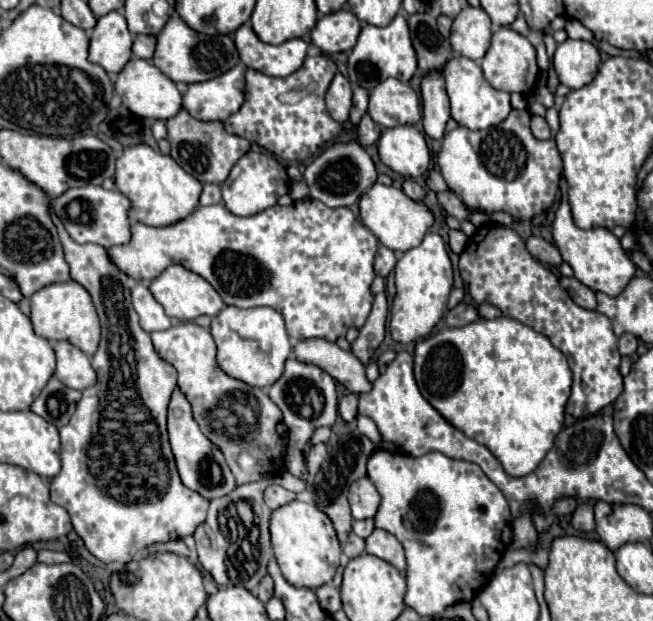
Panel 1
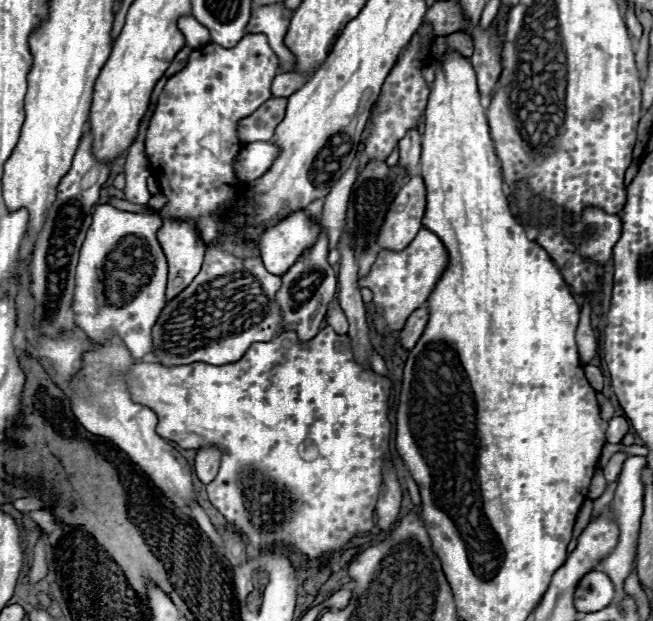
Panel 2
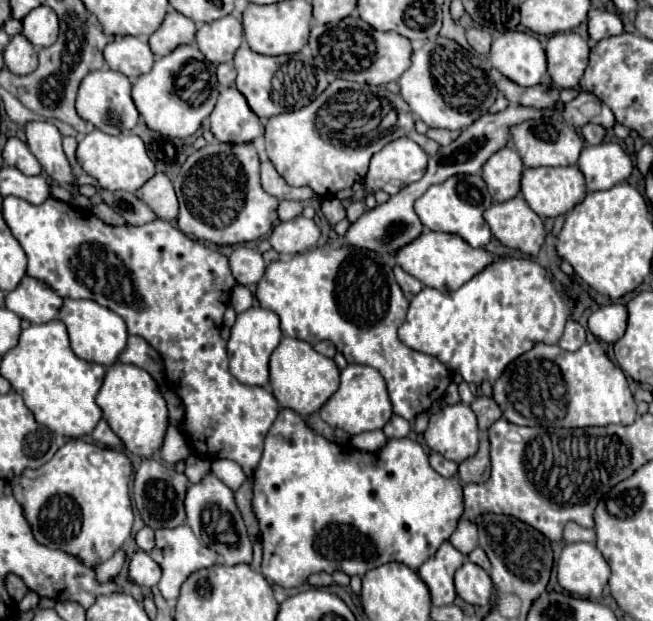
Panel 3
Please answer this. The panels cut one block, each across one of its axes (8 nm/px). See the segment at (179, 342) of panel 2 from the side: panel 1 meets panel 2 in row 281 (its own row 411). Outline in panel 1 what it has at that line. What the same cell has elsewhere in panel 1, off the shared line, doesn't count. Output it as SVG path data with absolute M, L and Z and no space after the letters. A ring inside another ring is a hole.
M182 322L168 330L152 332L152 342L156 352L178 370L178 386L192 404L194 420L226 456L236 486L264 478L272 470L270 460L284 452L284 440L278 438L274 430L282 420L282 414L268 398L266 390L252 388L242 380L228 376L216 364L216 344L206 328Z

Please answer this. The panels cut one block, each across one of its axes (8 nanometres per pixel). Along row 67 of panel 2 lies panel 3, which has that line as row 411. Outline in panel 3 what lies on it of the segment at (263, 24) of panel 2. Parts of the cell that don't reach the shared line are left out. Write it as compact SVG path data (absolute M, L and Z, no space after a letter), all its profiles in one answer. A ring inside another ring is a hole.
M282 408L266 436L264 454L252 476L252 510L264 548L262 574L282 588L300 588L314 572L344 570L348 576L364 576L364 572L392 560L418 570L454 534L464 506L462 484L434 472L418 442L410 438L390 440L376 454L366 454L356 446L338 446L326 440L306 418Z

